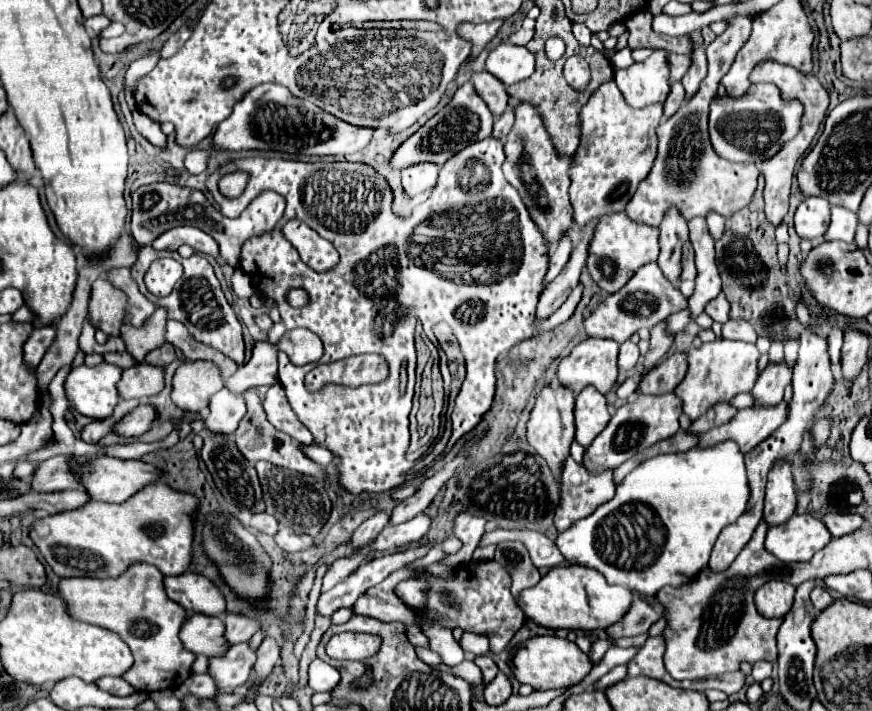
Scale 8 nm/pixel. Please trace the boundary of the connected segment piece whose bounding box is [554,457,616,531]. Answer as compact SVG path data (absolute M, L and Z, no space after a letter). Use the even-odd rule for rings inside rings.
M568 457L562 473L562 499L554 517L558 531L568 529L578 519L588 517L596 511L598 505L612 497L616 489L612 473L612 469L590 473L572 457Z

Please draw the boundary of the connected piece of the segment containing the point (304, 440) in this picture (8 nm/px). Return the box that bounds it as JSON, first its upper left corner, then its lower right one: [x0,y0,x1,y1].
[263,382,314,445]

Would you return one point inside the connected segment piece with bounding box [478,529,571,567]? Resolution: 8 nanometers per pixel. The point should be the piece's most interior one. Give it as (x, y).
(543, 552)

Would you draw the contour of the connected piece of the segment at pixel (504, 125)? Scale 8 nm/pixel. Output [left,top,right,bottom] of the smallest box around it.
[492,107,514,141]

